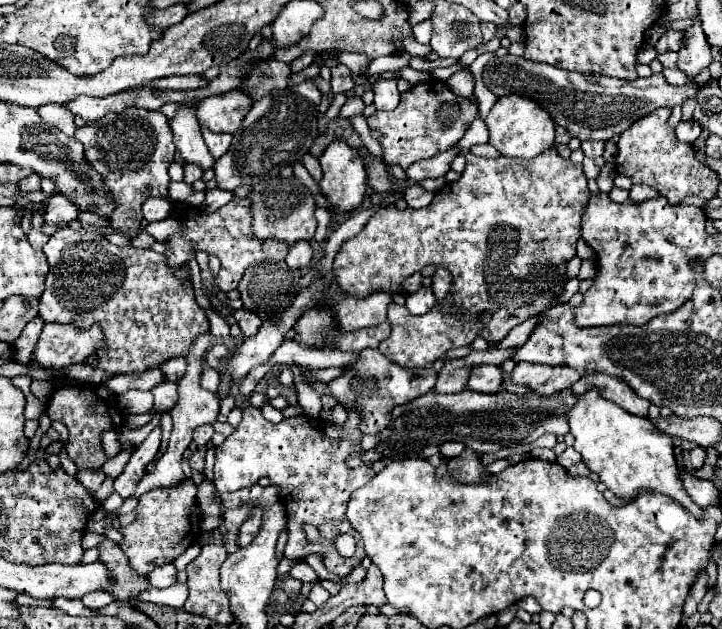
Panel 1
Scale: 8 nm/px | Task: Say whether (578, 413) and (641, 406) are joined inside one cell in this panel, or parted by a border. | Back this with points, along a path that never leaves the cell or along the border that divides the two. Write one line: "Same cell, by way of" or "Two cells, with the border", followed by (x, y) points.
Two cells, with the border (576, 395), (587, 392), (589, 388), (597, 387), (601, 391), (603, 398), (614, 402), (623, 410), (635, 416), (647, 417)

